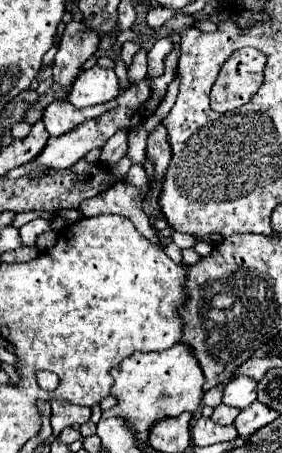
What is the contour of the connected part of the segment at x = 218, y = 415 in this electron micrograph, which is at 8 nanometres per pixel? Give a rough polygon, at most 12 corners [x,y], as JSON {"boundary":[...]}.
{"boundary":[[218,405],[212,421],[232,425],[240,409]]}

